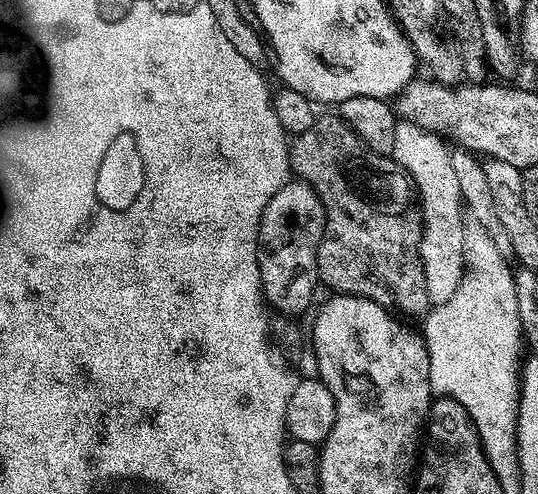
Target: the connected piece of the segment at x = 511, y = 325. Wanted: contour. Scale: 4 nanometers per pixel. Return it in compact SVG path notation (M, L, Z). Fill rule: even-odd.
M502 260L498 269L492 269L490 265L480 273L472 273L465 280L462 293L457 293L456 300L449 303L444 311L426 315L423 322L422 334L430 357L430 385L436 383L436 387L440 387L437 396L444 397L446 392L452 391L448 398L457 399L463 406L465 403L476 403L476 399L520 399L522 332L516 280L509 260Z

